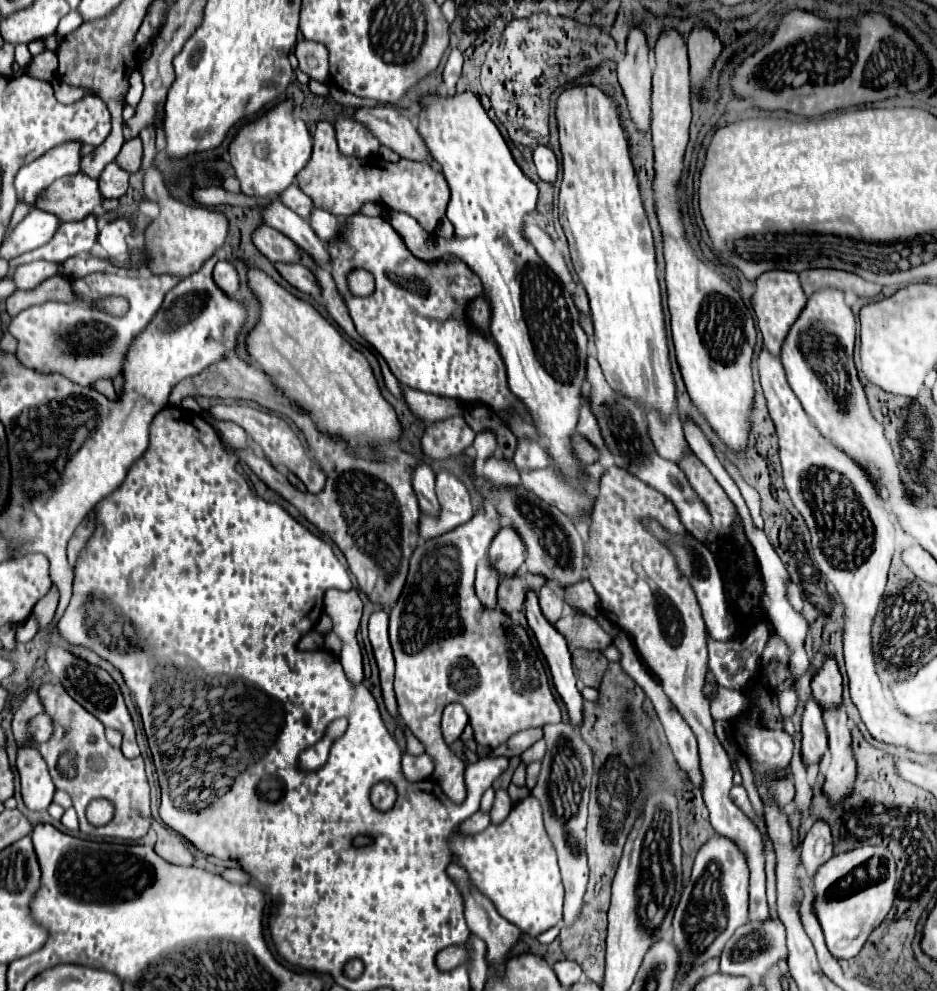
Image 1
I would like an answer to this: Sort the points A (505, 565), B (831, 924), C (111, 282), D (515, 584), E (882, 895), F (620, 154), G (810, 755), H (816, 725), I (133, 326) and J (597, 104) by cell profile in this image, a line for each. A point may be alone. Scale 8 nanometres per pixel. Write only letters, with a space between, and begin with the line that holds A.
A
B E
C I
D
F J
G H

